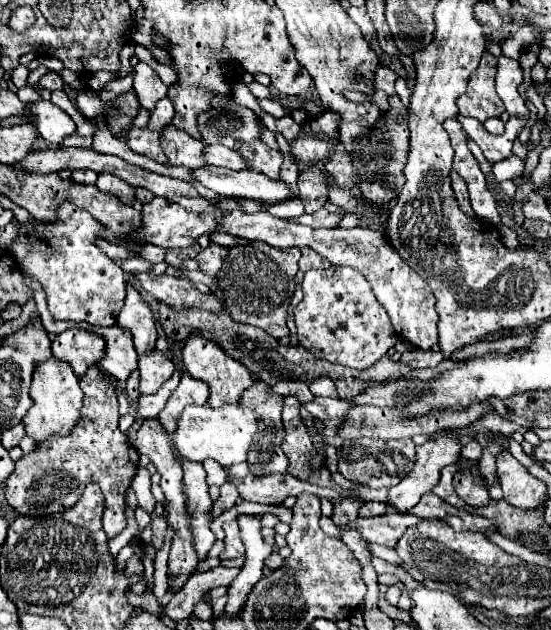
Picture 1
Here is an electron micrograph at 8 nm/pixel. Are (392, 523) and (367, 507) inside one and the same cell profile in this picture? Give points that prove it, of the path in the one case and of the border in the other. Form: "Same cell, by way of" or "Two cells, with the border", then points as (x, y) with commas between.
Two cells, with the border (359, 516), (381, 516), (382, 514), (385, 514), (387, 511)

